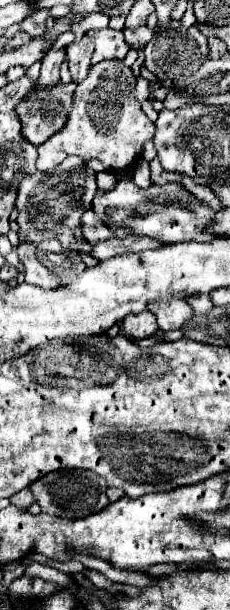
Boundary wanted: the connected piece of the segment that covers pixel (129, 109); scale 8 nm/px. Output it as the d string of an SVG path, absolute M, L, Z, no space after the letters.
M104 60L94 64L86 80L76 86L72 112L68 114L64 128L38 146L38 170L48 172L66 156L76 154L84 160L98 158L108 172L134 172L142 156L144 142L154 138L154 122L150 122L142 112L140 102L134 96L134 86L136 76L122 60Z

